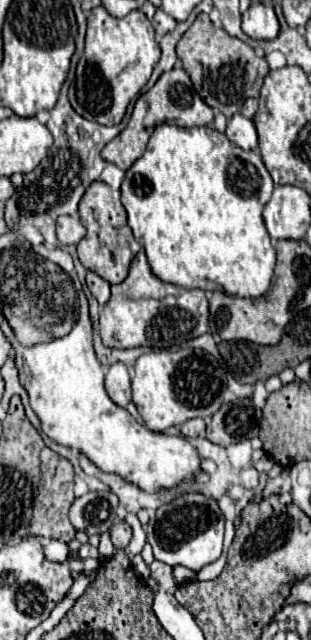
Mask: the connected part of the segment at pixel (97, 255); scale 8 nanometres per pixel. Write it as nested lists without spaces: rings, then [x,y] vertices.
[[[103,181],[91,183],[91,187],[85,191],[83,199],[79,201],[79,215],[81,223],[87,229],[87,245],[89,245],[89,269],[103,277],[107,283],[121,283],[127,277],[131,259],[141,251],[141,245],[135,241],[129,225],[127,225],[127,213],[121,205],[121,201],[113,195],[111,187]]]

